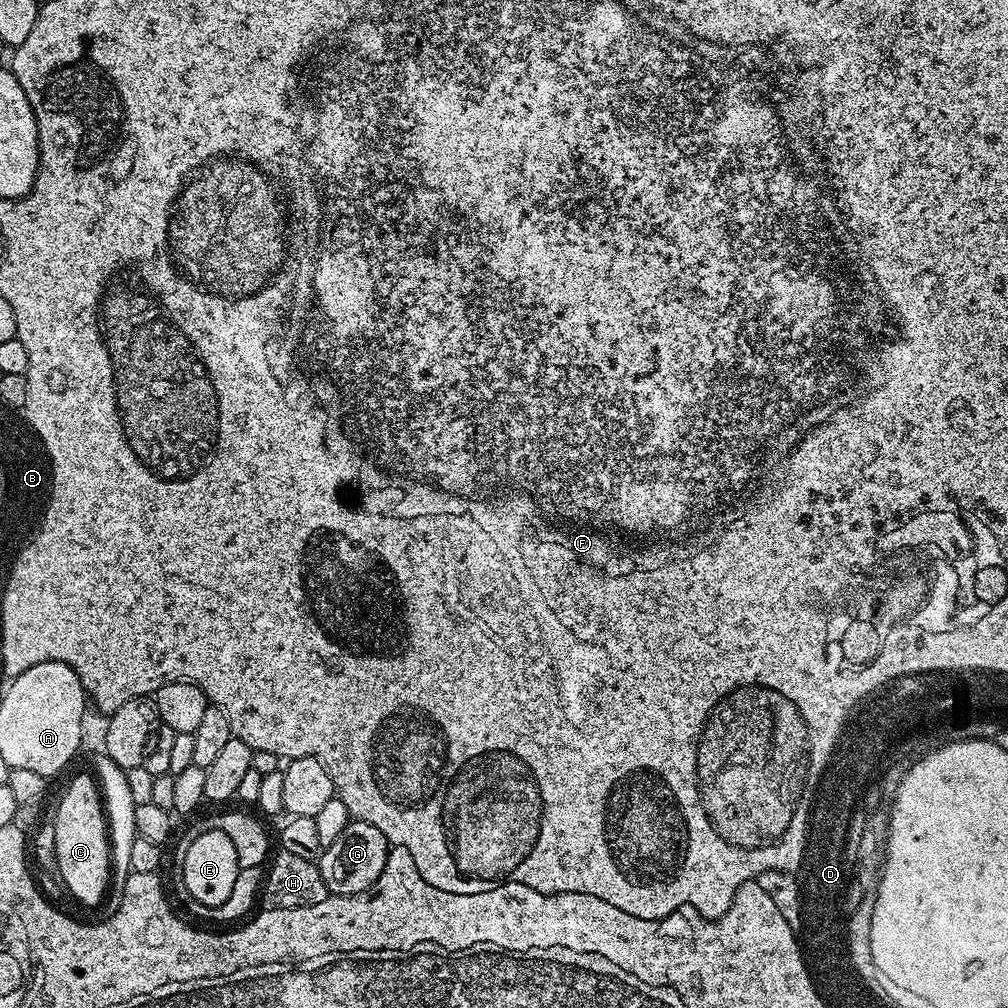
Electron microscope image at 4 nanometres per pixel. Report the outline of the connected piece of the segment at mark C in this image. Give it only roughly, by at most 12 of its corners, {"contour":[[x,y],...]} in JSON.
{"contour":[[97,781],[69,782],[51,823],[59,879],[92,908],[110,888]]}

